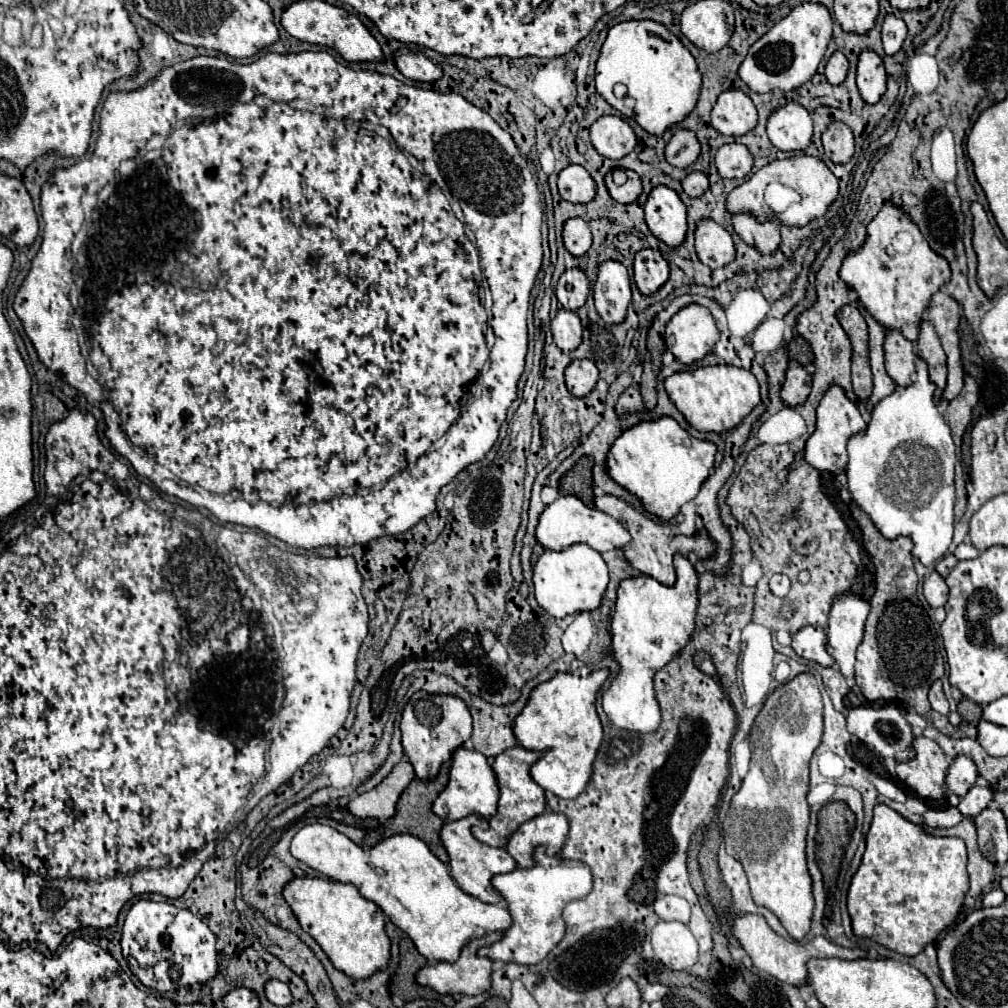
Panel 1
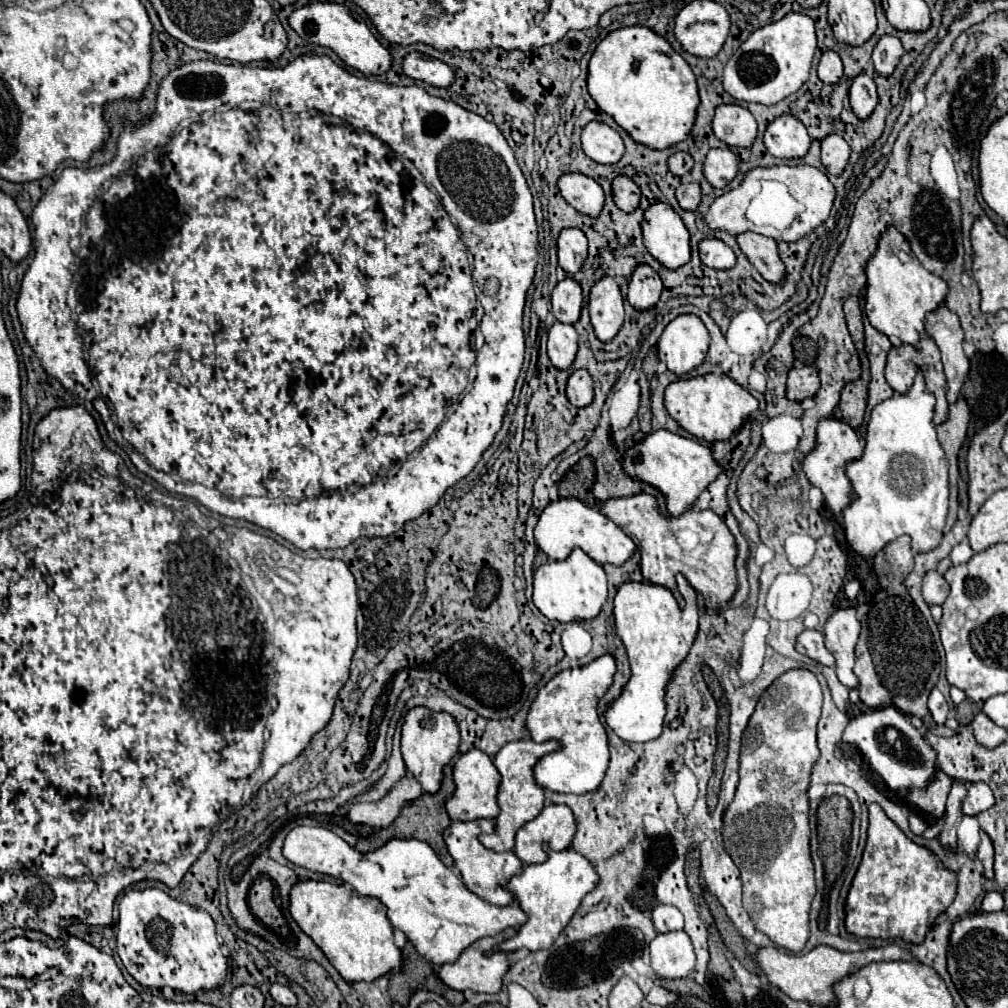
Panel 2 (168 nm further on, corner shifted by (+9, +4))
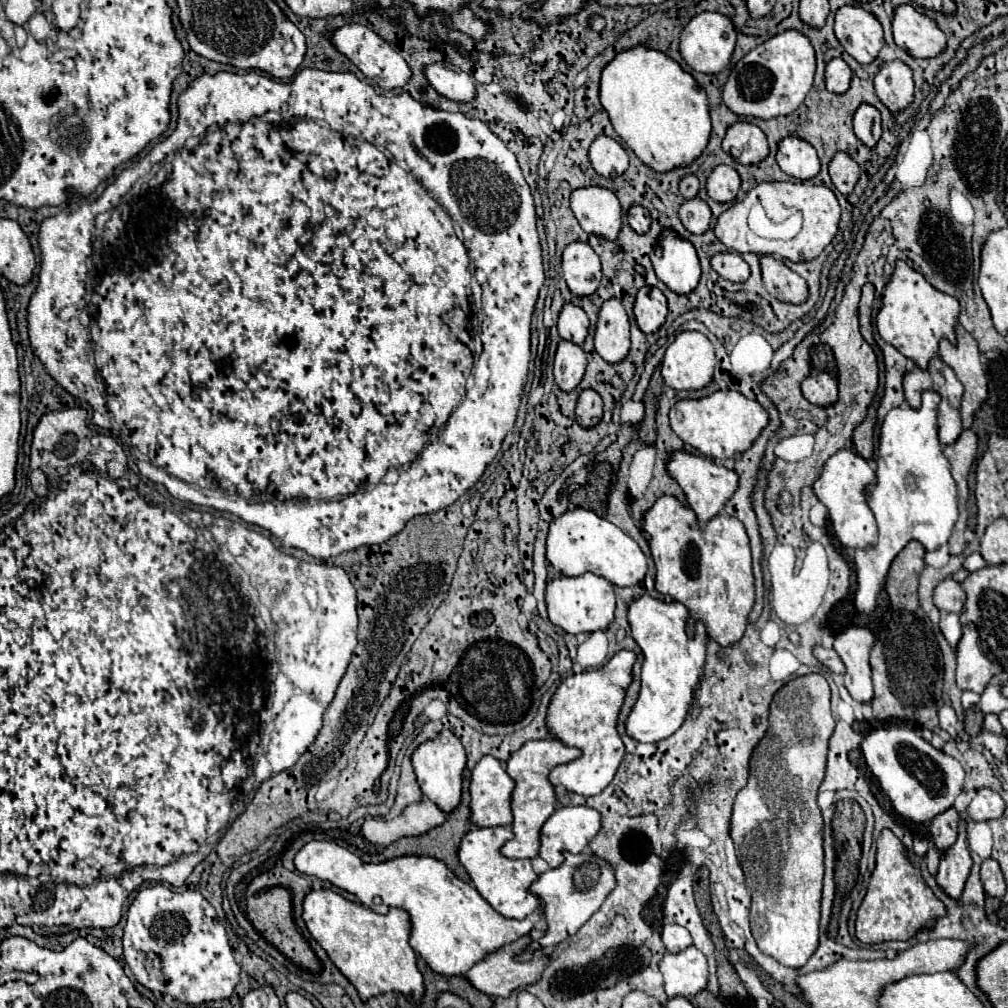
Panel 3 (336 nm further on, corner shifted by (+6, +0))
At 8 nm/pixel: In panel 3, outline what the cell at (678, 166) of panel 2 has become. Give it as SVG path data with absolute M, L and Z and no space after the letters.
M687 174L683 176L681 184L679 184L679 190L683 194L683 198L695 198L697 196L697 190L699 190L699 180L695 174Z

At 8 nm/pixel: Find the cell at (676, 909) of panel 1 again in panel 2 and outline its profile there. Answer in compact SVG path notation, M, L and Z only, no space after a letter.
M666 904L654 908L652 922L654 922L656 930L662 934L666 930L682 930L682 926L684 926L684 918L682 918L680 910L674 906L666 906Z

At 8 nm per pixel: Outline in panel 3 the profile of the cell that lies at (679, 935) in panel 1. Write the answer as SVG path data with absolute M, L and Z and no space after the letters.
M689 946L681 952L665 952L663 958L659 960L659 970L663 972L665 992L669 998L695 996L697 992L701 992L707 986L707 960L695 946Z

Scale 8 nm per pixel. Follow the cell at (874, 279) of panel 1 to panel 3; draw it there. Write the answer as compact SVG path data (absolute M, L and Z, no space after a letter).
M897 260L893 276L883 290L883 306L877 312L877 330L881 338L893 344L903 356L911 358L919 368L927 370L927 362L937 354L937 344L945 336L955 342L955 324L959 316L957 298L933 288L921 272Z

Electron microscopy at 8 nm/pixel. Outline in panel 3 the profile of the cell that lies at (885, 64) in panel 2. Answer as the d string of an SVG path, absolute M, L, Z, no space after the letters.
M883 62L877 76L875 76L875 92L881 98L881 102L891 110L903 110L913 100L913 76L911 68L901 62Z

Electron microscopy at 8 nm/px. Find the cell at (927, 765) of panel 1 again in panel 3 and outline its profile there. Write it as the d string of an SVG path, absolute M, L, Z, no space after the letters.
M953 806L931 818L929 826L931 826L931 834L933 834L933 844L937 846L939 852L943 852L947 846L951 846L955 842L957 818L959 818L959 814Z

